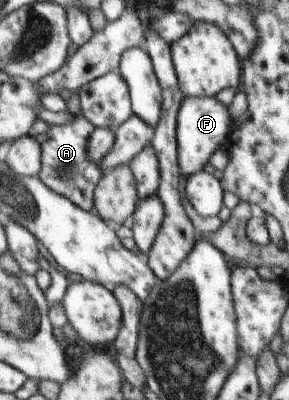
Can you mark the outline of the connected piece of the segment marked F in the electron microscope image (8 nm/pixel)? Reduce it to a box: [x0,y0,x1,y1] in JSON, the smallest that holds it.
[177,97,233,178]

